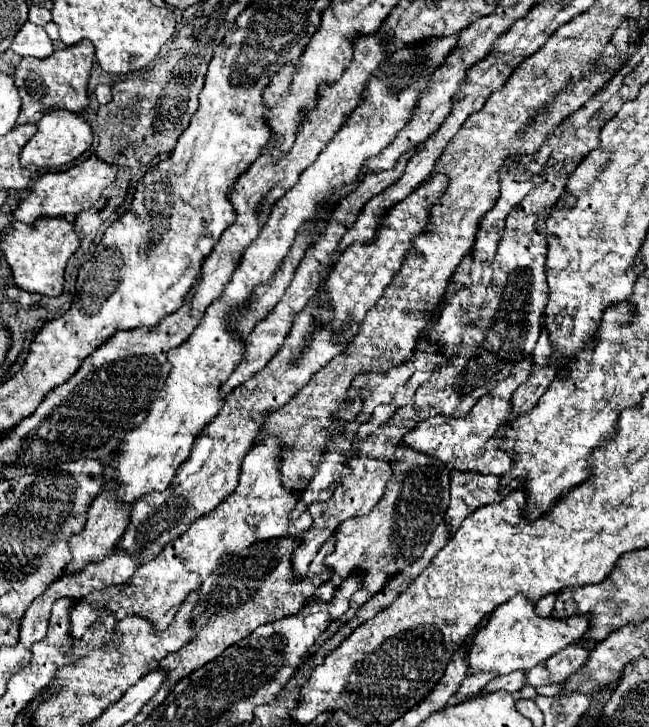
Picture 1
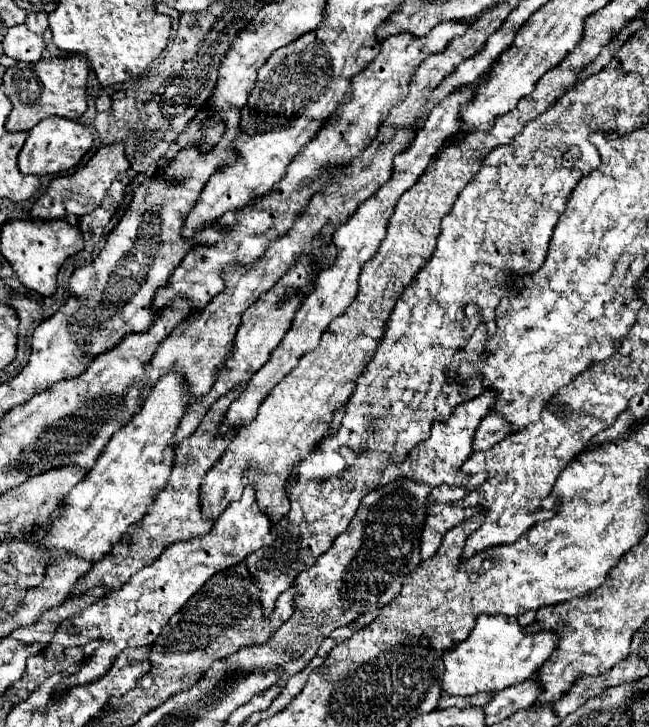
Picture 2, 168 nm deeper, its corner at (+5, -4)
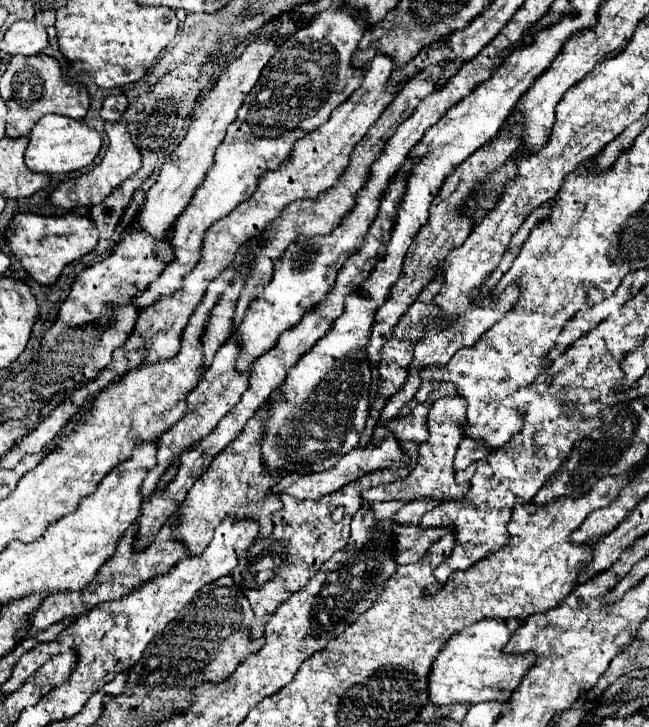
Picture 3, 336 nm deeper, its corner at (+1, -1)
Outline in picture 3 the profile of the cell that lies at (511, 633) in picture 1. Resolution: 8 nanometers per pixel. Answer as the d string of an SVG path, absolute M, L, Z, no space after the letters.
M483 619L451 637L429 671L429 703L435 707L445 707L455 703L475 705L483 701L507 701L519 687L523 675L535 663L533 653L503 653L509 637L511 633L507 631L505 621L499 619Z

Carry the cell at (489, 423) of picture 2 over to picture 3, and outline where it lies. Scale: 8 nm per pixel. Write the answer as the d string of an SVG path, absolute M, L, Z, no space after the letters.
M469 437L461 439L461 445L455 453L455 459L453 459L453 469L455 471L461 471L461 469L467 469L467 465L471 465L473 461L479 461L479 459L485 459L489 455L489 449L479 443L479 441L473 441Z

